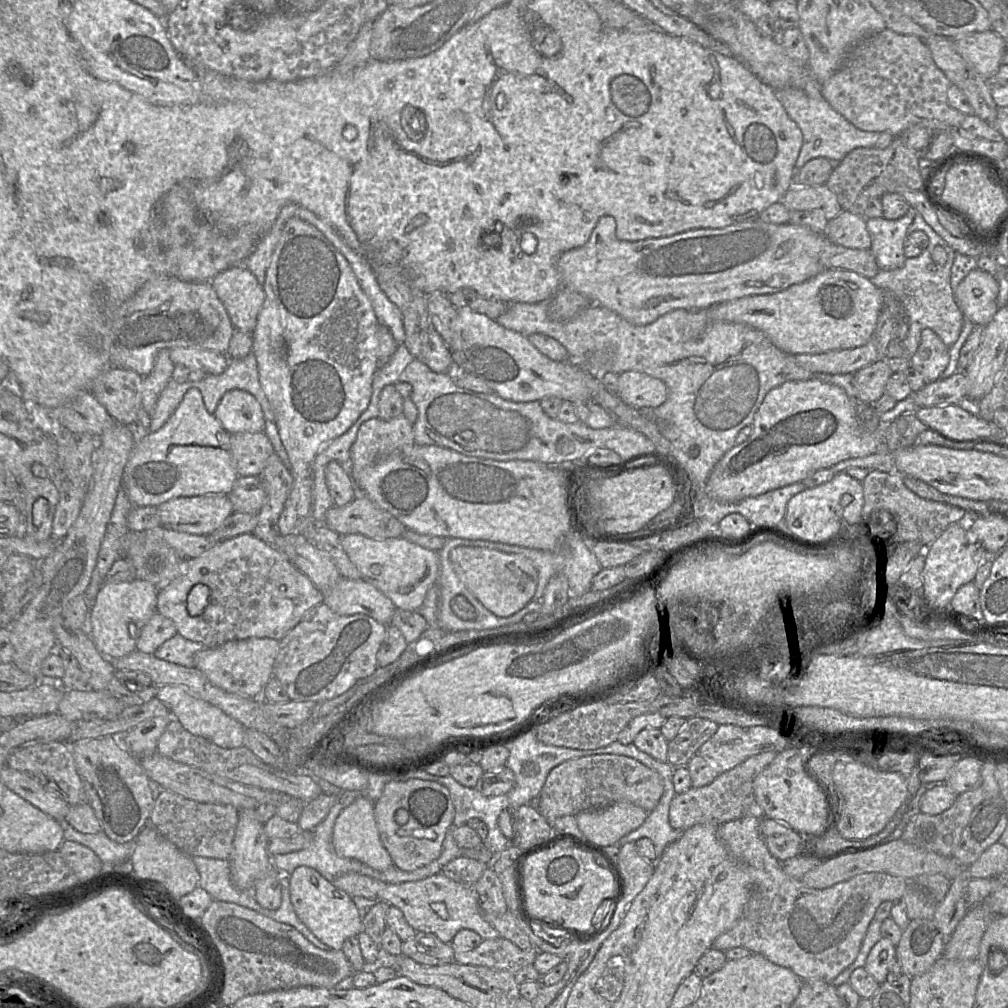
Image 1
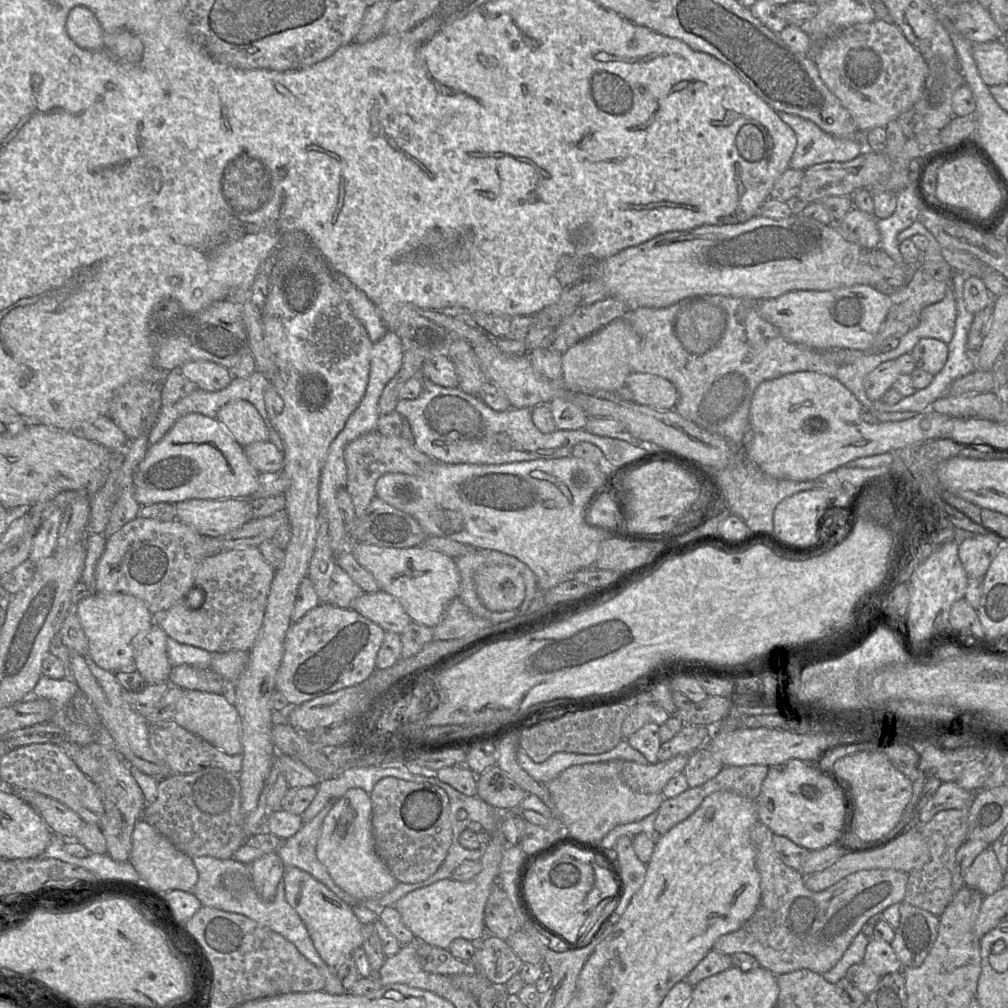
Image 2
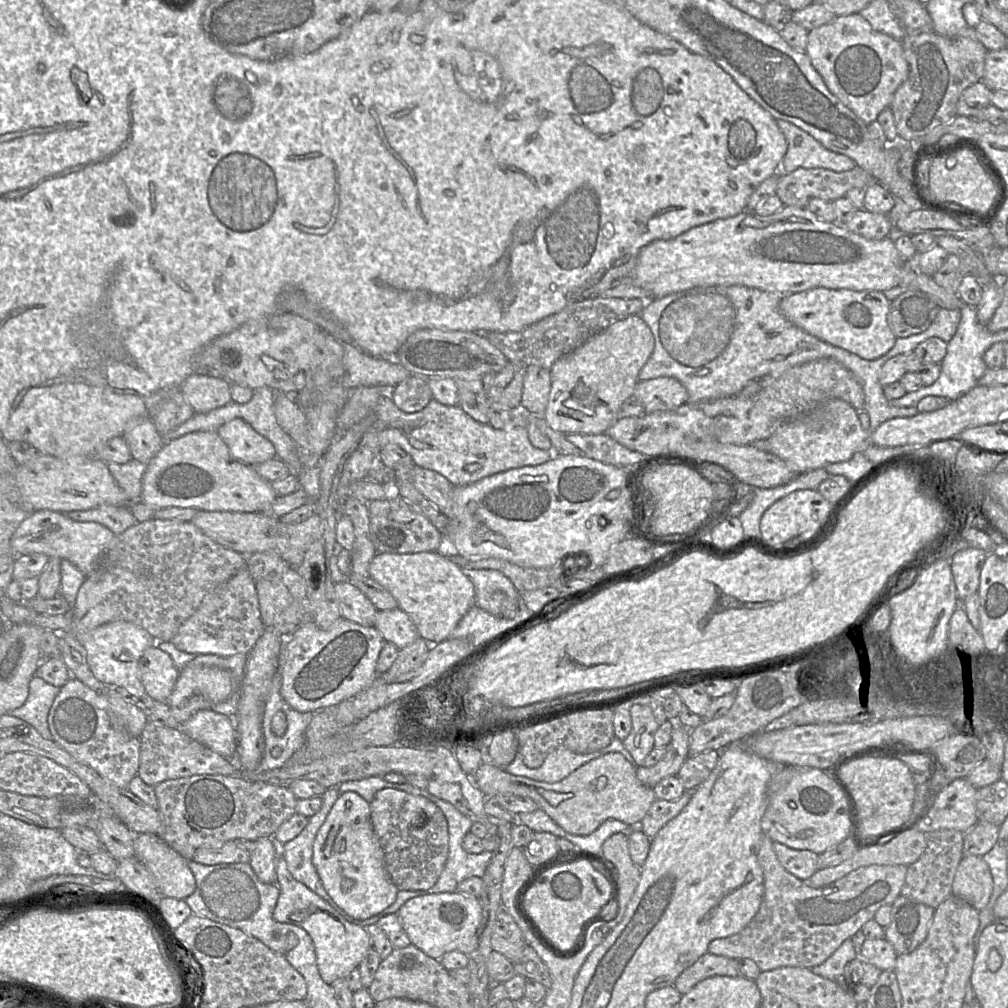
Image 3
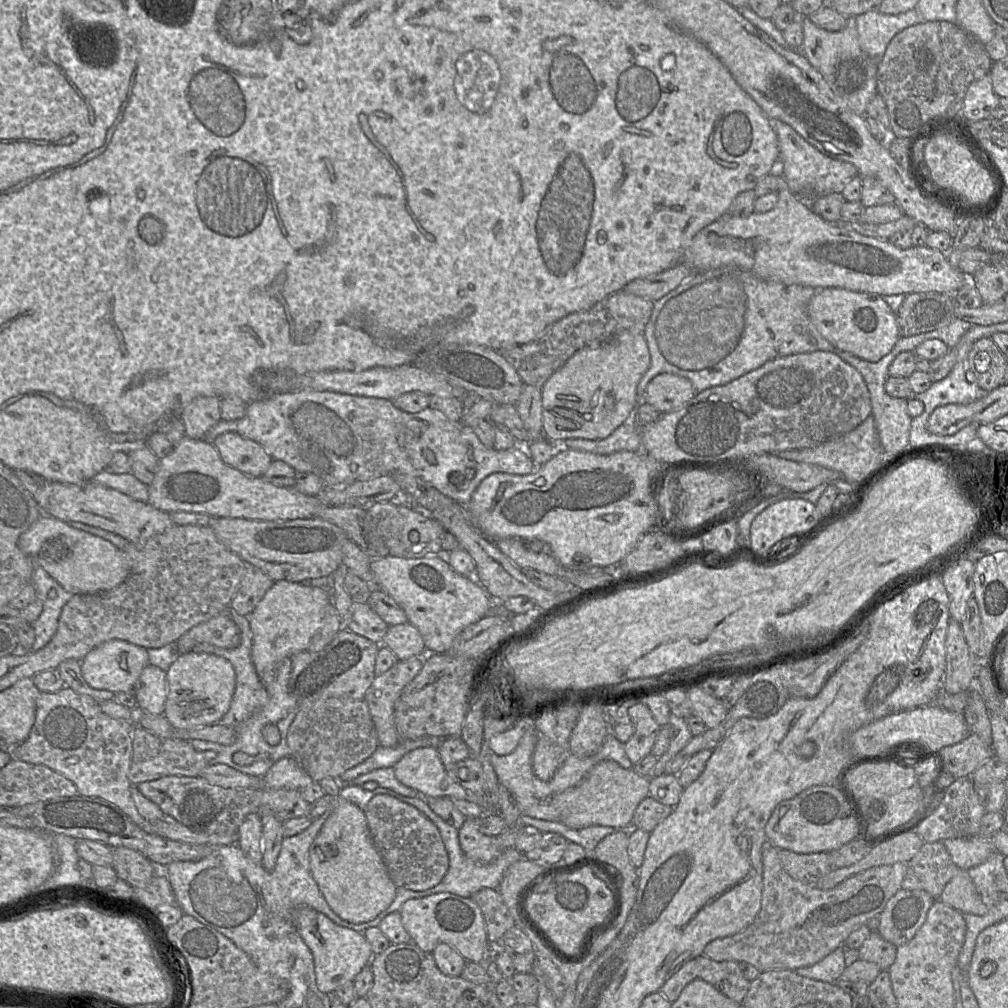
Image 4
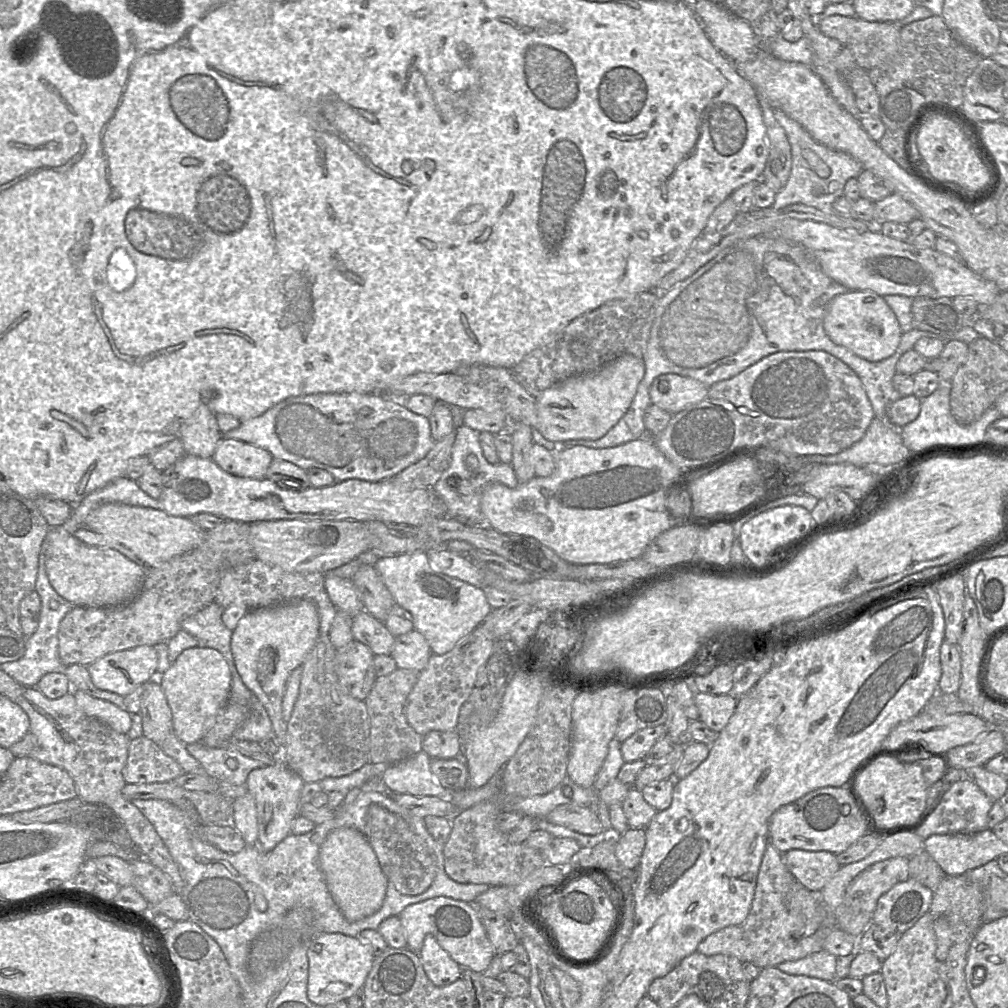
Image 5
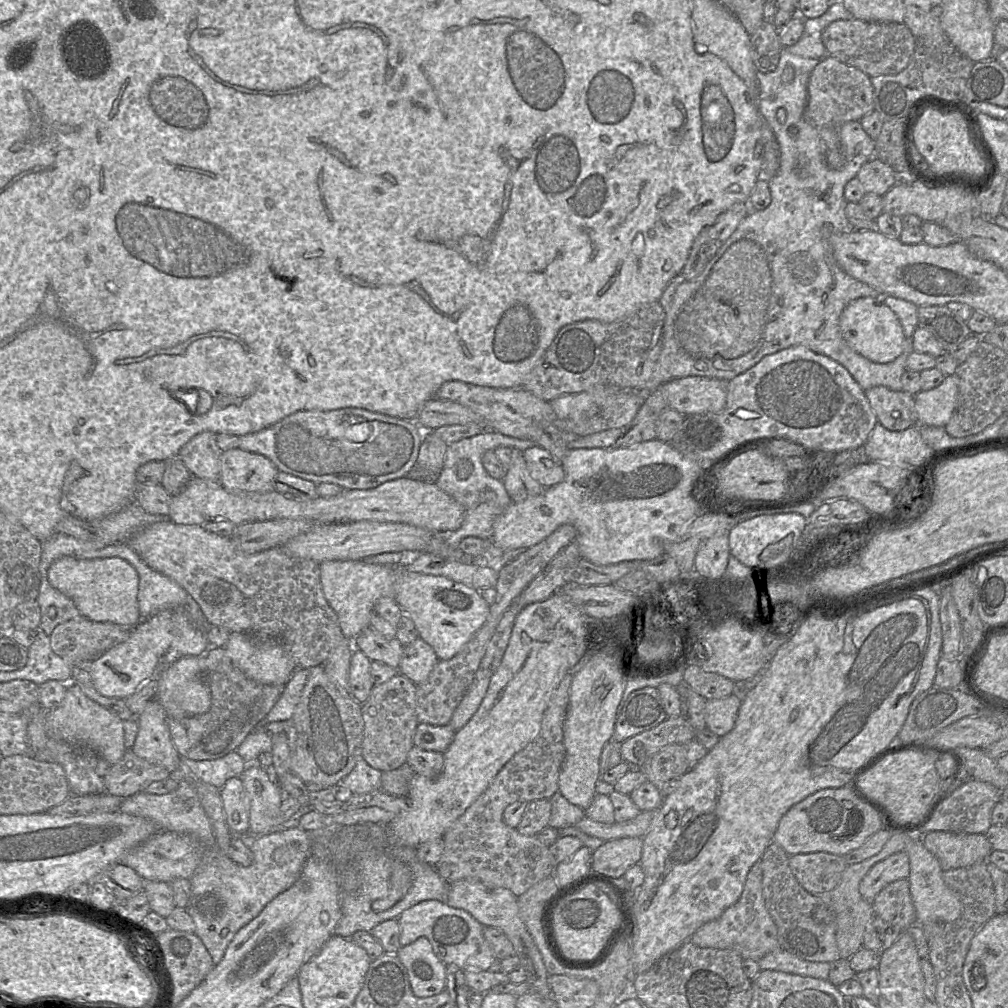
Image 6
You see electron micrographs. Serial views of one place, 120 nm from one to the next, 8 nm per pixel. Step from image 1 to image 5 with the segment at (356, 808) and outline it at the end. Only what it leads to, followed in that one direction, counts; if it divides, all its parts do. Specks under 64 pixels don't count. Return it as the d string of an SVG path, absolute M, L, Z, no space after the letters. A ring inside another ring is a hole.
M350 827L331 831L320 847L319 866L335 904L347 920L364 919L381 908L388 879L362 832Z

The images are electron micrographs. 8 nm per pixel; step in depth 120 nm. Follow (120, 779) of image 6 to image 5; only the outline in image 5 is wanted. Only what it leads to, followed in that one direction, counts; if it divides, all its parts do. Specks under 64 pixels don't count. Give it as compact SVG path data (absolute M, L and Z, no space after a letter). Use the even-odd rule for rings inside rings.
M143 735L130 740L127 762L122 771L127 784L167 782L184 773L185 771L178 762L165 754L159 745L152 740Z

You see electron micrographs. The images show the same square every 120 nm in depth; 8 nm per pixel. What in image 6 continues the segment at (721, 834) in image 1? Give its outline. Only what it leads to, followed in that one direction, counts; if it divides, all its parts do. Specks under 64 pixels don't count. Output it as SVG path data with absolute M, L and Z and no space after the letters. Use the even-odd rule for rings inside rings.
M905 851L890 855L876 863L864 876L859 885L860 894L872 903L882 889L899 879L908 879L909 873L909 856ZM760 860L750 869L739 900L727 908L718 919L699 927L690 940L695 945L703 948L735 951L743 960L758 961L767 954L780 950L776 924L766 909L763 900Z

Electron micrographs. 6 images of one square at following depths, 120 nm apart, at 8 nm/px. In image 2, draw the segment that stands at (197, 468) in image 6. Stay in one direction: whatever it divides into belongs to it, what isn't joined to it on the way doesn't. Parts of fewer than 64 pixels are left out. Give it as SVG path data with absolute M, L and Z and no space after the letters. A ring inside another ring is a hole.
M192 360L180 367L181 372L189 380L205 391L224 389L231 382L231 370L215 362Z

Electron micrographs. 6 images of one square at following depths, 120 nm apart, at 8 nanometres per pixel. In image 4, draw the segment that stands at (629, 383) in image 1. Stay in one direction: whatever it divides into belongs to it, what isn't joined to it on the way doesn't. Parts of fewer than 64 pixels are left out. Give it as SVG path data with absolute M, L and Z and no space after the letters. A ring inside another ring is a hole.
M660 373L648 383L644 402L651 404L660 413L668 413L683 407L696 393L688 378L672 373Z

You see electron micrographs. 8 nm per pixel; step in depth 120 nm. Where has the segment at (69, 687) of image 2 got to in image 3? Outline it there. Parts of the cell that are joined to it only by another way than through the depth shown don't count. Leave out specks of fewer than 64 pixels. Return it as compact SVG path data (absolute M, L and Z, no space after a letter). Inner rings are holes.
M36 674L29 683L29 693L25 702L7 714L26 721L44 738L51 739L48 714L59 691L60 687L49 684Z

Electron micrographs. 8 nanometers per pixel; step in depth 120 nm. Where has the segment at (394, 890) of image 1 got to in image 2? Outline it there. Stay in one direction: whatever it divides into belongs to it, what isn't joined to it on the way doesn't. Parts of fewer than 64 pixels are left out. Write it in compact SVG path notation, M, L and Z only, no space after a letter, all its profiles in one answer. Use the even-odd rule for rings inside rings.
M502 828L491 833L480 859L482 870L465 882L451 878L439 880L429 886L407 893L395 903L404 925L420 939L432 946L447 949L457 938L480 942L486 935L484 910L493 886L498 882L499 865L507 847Z

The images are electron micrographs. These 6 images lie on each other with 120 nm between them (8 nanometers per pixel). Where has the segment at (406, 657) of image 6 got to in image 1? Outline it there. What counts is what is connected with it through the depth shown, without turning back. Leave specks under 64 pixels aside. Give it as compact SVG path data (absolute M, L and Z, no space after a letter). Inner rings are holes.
M341 578L334 588L324 593L328 607L339 615L364 614L389 625L396 607L380 590L363 579Z

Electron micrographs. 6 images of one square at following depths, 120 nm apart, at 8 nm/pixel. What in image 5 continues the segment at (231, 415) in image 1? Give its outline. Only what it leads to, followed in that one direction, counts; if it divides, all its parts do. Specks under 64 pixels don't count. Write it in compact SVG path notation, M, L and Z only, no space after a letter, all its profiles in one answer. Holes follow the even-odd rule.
M221 438L212 456L224 471L243 478L262 479L273 461L263 448L237 439Z

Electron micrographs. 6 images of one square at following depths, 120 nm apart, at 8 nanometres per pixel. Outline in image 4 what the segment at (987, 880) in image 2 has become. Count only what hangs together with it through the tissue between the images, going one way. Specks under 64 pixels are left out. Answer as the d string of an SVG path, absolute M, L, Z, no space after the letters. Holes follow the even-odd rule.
M967 870L957 871L938 900L961 913L985 915L988 912Z

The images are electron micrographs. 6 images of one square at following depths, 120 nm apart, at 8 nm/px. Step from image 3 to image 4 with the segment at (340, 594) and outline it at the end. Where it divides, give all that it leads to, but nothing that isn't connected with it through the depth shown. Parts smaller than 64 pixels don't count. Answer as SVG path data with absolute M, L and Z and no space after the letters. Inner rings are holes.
M353 602L351 617L345 627L351 632L382 645L389 625L372 610L368 603Z

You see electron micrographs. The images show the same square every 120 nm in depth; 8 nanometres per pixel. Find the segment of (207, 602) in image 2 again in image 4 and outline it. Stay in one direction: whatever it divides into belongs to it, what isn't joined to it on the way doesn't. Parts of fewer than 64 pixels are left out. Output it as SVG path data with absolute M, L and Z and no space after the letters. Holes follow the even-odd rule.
M221 612L189 629L175 642L175 646L183 654L193 651L202 642L233 649L241 642L241 631L229 615Z

